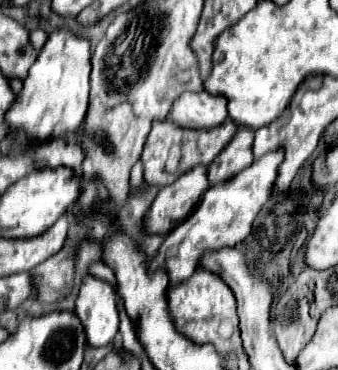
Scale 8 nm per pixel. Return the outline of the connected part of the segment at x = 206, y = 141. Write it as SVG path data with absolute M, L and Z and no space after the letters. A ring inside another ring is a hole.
M227 119L225 123L221 123L215 129L183 129L177 127L171 121L153 121L153 127L147 135L143 153L141 153L141 163L145 167L145 181L149 185L155 187L165 187L171 185L179 175L187 173L189 169L197 167L197 165L209 165L219 151L223 151L227 147L227 143L235 137L235 133L239 131L237 123L233 123L233 119Z

